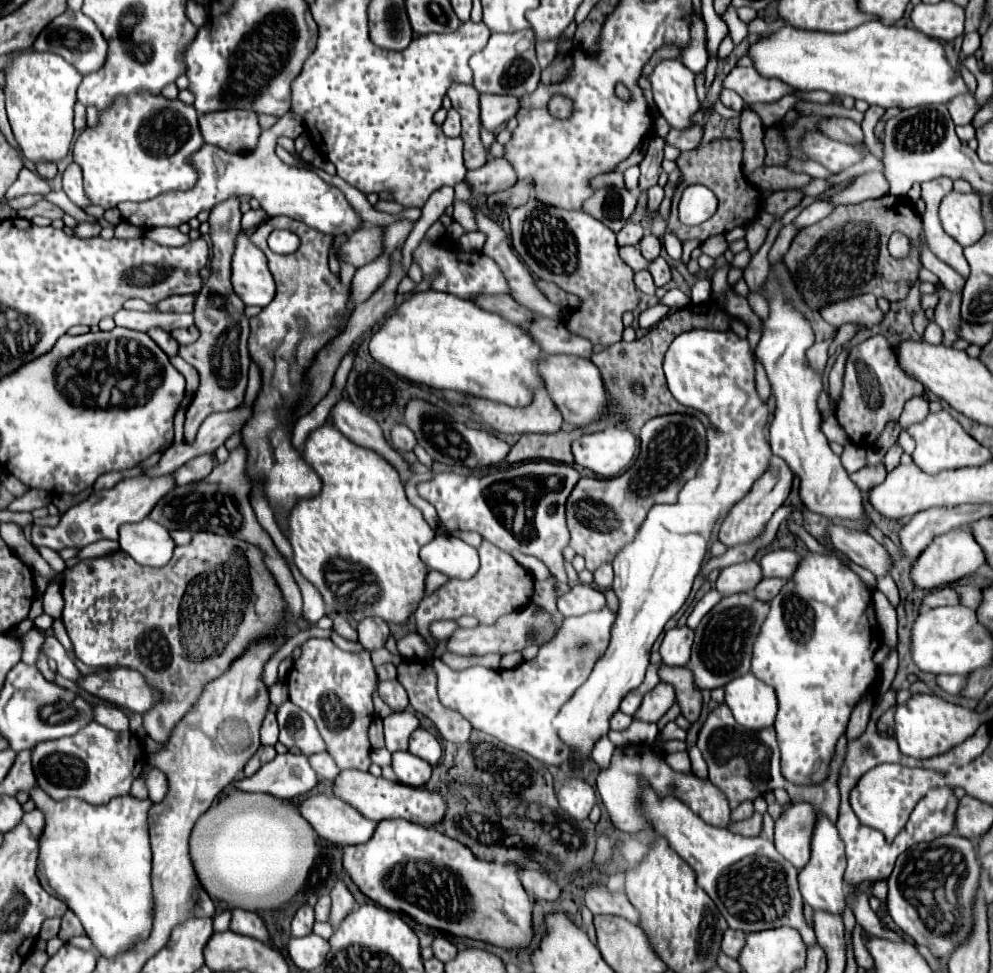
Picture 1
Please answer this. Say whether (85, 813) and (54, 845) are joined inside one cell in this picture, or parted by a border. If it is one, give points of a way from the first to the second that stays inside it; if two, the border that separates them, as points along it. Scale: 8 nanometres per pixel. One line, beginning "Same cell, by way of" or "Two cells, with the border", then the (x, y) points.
Same cell, by way of (78, 836)

